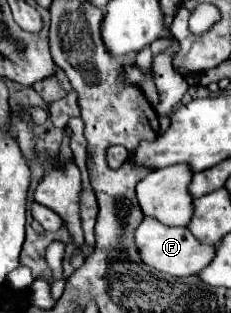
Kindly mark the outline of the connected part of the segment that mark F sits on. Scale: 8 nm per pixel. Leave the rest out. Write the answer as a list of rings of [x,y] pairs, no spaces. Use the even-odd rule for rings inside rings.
[[[145,217],[143,223],[135,229],[135,245],[139,251],[139,257],[143,263],[149,267],[155,267],[157,271],[175,275],[175,277],[185,277],[185,275],[195,275],[201,271],[215,255],[213,245],[201,245],[189,231],[187,227],[167,227],[159,223],[157,219]]]

